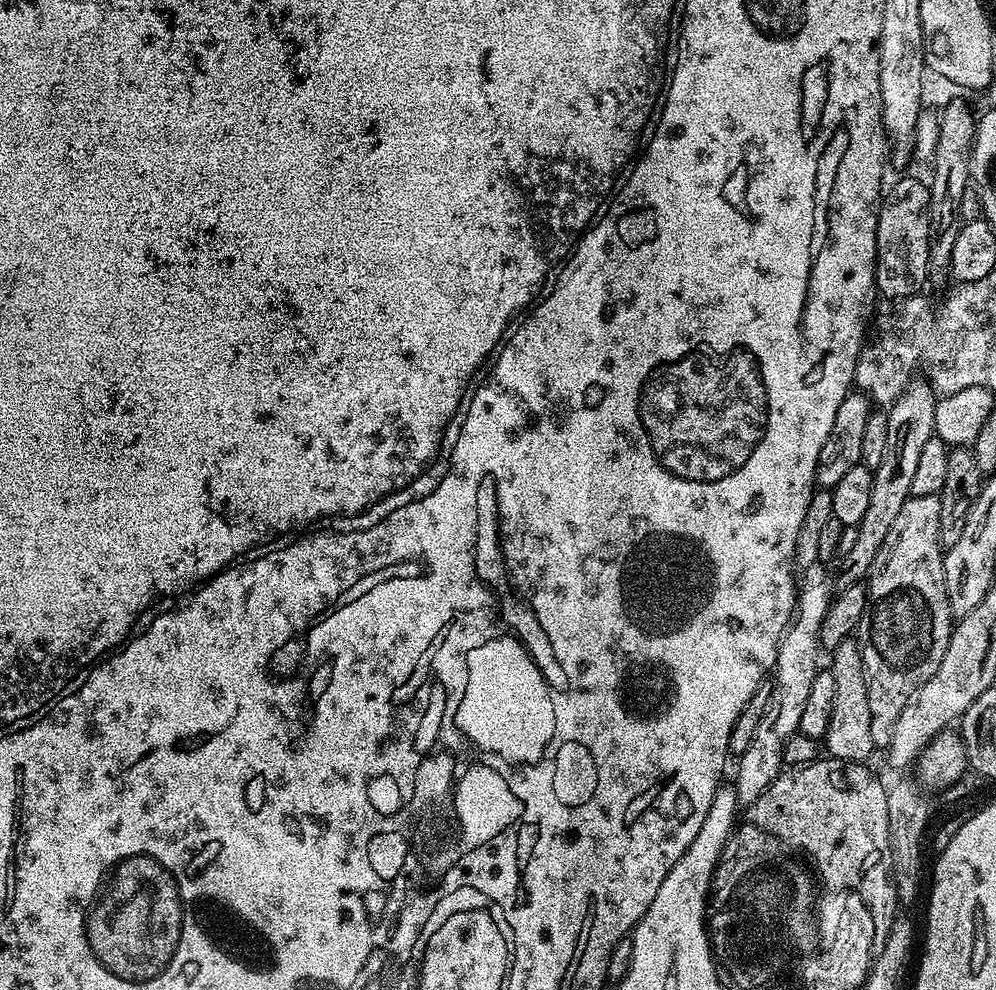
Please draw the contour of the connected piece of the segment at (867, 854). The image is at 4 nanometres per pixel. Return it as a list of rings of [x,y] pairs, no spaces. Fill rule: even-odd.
[[[817,758],[805,768],[788,768],[781,771],[776,781],[784,788],[784,837],[792,845],[800,845],[812,852],[815,864],[819,865],[823,877],[831,884],[853,887],[852,868],[864,868],[864,888],[862,895],[875,921],[883,921],[883,916],[897,915],[898,901],[893,888],[890,856],[889,819],[887,818],[888,788],[880,785],[880,780],[864,768],[863,763],[849,764],[842,760]]]

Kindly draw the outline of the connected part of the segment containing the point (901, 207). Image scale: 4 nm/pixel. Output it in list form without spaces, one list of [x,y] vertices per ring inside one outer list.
[[[904,176],[896,185],[887,189],[880,205],[878,230],[876,231],[876,291],[885,301],[899,302],[915,296],[921,291],[923,284],[929,283],[928,259],[930,258],[930,234],[932,219],[930,218],[930,202],[932,189],[916,176]]]

